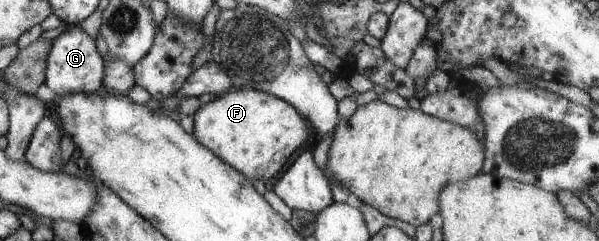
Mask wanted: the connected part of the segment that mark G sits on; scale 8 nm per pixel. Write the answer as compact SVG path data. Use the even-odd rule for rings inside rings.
M72 25L51 42L44 80L56 95L96 93L98 89L103 88L104 71L103 57L96 49L96 40L80 25Z

